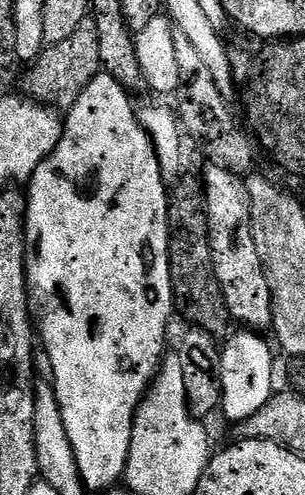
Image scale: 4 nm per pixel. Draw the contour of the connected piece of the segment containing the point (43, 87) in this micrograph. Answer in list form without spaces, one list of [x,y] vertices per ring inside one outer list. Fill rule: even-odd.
[[[92,18],[83,21],[79,30],[71,34],[71,38],[58,44],[50,44],[45,51],[32,61],[25,72],[24,95],[58,110],[68,110],[73,103],[87,90],[87,86],[102,71],[103,65],[99,58],[99,34],[95,30]]]

